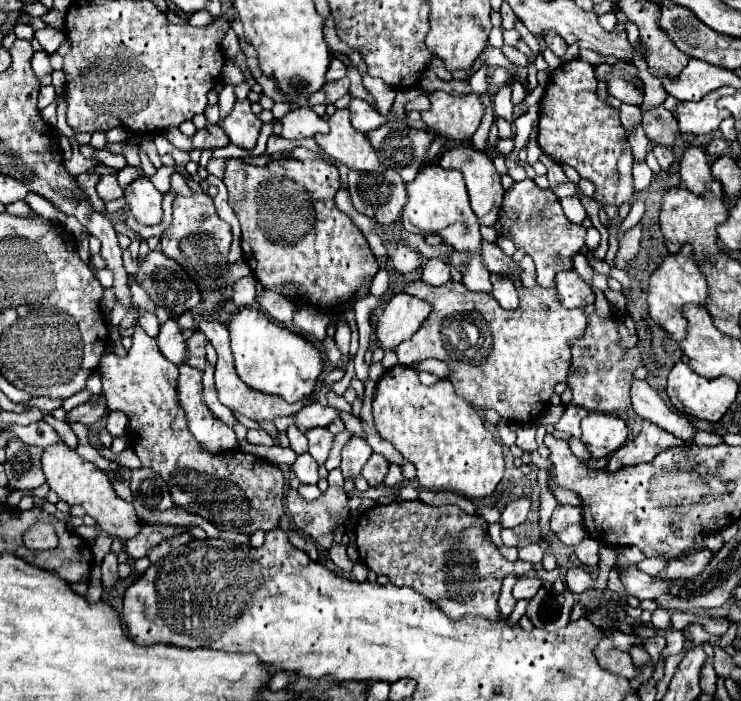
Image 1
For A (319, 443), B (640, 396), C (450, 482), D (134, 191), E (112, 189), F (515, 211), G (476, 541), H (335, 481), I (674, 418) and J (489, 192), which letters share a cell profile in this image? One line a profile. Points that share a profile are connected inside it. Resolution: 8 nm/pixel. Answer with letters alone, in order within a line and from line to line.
A
B I
C
D
E
F
G
H
J

